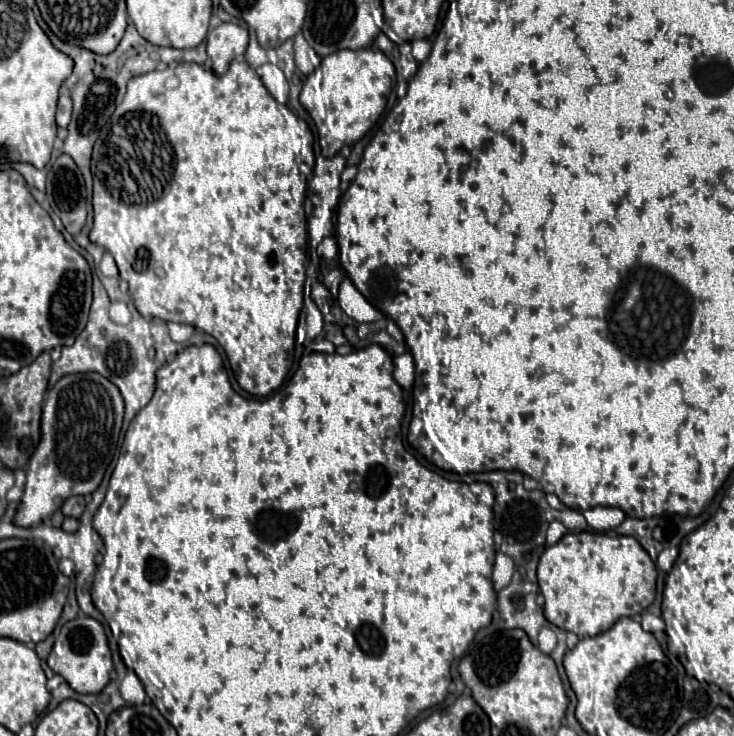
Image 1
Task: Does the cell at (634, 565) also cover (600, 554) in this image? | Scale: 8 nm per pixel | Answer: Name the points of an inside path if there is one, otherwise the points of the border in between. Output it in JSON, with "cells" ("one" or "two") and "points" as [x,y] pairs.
{"cells":"one","points":[[619,554]]}

